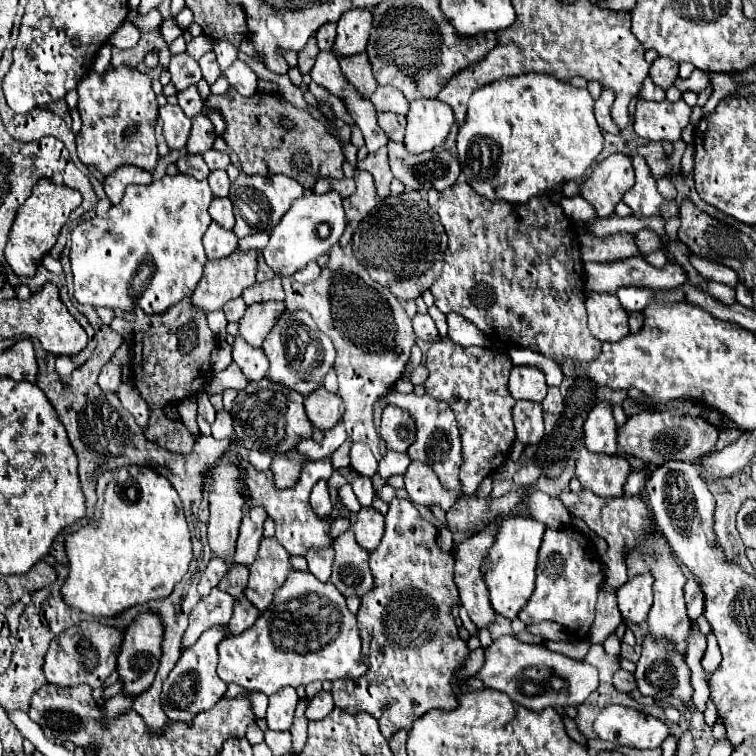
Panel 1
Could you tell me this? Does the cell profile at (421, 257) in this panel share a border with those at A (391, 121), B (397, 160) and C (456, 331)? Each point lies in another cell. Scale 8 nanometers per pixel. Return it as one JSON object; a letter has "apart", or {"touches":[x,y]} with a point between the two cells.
{"A":"apart","B":{"touches":[415,190]},"C":"apart"}

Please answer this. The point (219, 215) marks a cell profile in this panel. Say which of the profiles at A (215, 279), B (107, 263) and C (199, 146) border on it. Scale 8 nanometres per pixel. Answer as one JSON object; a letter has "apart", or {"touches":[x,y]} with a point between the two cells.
{"A":"apart","B":{"touches":[208,209]},"C":"apart"}

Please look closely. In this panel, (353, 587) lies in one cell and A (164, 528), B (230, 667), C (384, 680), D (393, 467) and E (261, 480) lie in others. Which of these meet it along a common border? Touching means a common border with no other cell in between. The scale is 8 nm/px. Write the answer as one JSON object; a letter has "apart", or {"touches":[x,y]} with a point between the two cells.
{"A":"apart","B":{"touches":[338,589]},"C":{"touches":[371,575]},"D":"apart","E":{"touches":[333,559]}}

